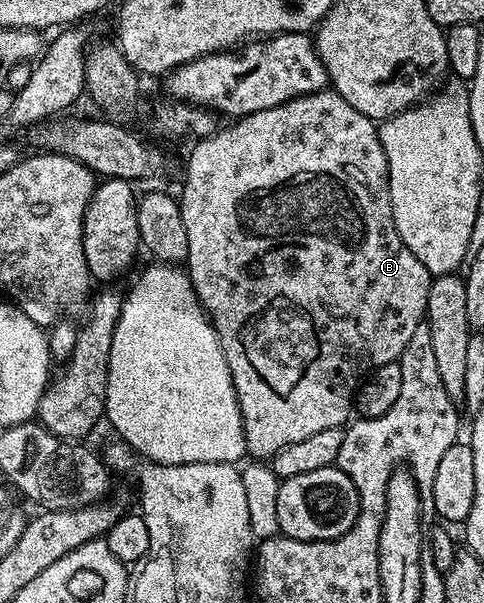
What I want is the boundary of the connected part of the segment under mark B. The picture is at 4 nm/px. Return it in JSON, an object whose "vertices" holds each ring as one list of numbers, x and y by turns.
{"vertices":[[327,89,284,101,284,105,272,109,260,109,260,113,235,118,231,123,234,123,231,127,219,126,211,135,197,140,186,159,186,184,180,194,184,230,188,233,188,257,184,267,224,349,240,405,247,452,255,460,270,461,280,449,296,445,296,441,304,441,323,429,342,427,351,418,360,380,377,367,397,363,404,353,404,345,412,341,416,325,424,322,432,276,420,261,416,261,412,249,404,245,396,229,392,217,388,157,375,120,364,117,360,109,352,109,344,97]]}

